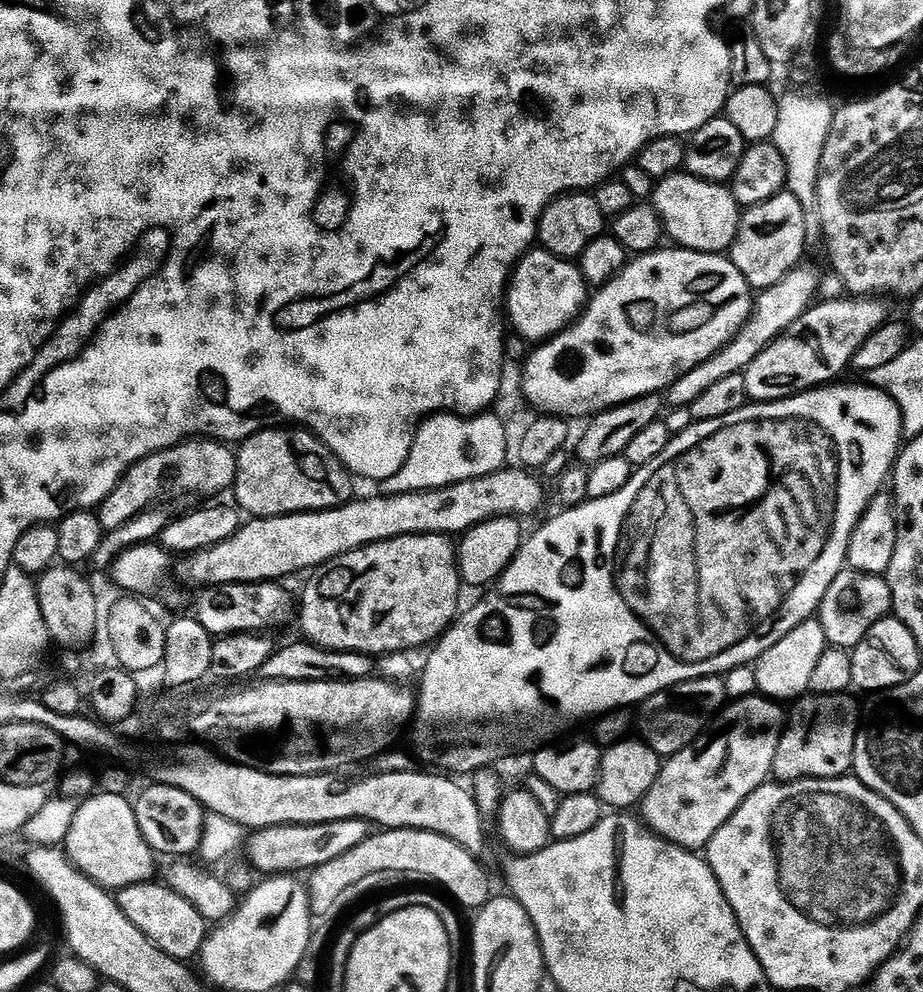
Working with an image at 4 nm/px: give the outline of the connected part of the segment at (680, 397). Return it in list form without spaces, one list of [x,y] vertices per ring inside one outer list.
[[[801,266],[774,286],[763,289],[755,297],[752,317],[744,324],[742,330],[718,354],[702,362],[694,370],[690,370],[682,378],[678,378],[666,389],[666,404],[669,409],[687,408],[700,397],[709,386],[716,385],[722,378],[730,378],[730,374],[746,371],[750,362],[766,350],[766,346],[780,337],[802,314],[812,307],[817,299],[816,291],[820,288],[820,276],[812,268]]]

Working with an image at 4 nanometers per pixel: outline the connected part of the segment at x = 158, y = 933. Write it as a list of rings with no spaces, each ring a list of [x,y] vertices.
[[[149,882],[121,889],[118,903],[122,914],[126,914],[126,918],[130,918],[130,922],[134,922],[134,926],[138,926],[138,930],[142,930],[142,934],[146,934],[146,938],[158,946],[158,950],[170,954],[170,958],[192,962],[204,949],[210,931],[209,921],[204,920],[193,904],[186,902],[182,894],[170,890],[167,884]]]

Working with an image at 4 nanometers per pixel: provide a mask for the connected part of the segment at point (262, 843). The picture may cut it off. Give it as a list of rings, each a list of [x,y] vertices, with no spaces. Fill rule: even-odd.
[[[339,820],[329,824],[285,824],[283,828],[261,828],[253,831],[247,837],[246,849],[248,848],[248,860],[257,868],[260,874],[300,874],[303,868],[315,870],[326,862],[334,862],[346,850],[354,850],[354,846],[362,846],[368,836],[373,835],[373,825],[367,820]]]

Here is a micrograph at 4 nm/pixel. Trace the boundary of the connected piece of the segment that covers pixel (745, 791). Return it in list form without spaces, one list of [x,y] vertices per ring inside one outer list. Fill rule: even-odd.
[[[759,694],[736,703],[733,701],[715,725],[717,728],[714,732],[709,731],[700,736],[689,747],[663,763],[659,777],[640,806],[645,824],[657,836],[680,848],[695,852],[705,849],[714,834],[735,814],[742,802],[771,779],[774,757],[786,722],[786,714],[784,716],[781,708],[783,707],[777,701]]]

